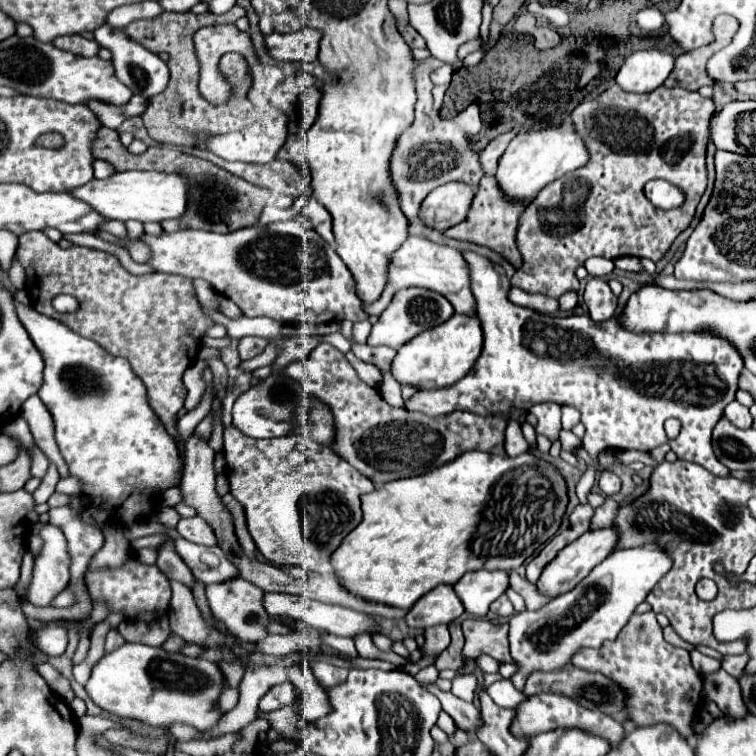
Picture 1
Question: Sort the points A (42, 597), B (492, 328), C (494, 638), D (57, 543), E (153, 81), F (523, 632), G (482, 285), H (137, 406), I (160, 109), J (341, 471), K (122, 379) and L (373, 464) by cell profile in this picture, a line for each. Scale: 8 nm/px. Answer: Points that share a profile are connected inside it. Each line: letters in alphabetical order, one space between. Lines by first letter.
A D
B G
C
E
F
H K
I
J
L

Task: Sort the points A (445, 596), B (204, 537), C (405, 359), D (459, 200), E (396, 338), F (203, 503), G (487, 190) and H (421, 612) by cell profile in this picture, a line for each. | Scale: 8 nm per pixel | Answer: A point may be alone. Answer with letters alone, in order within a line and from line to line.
A H
B
C
D
E
F
G

